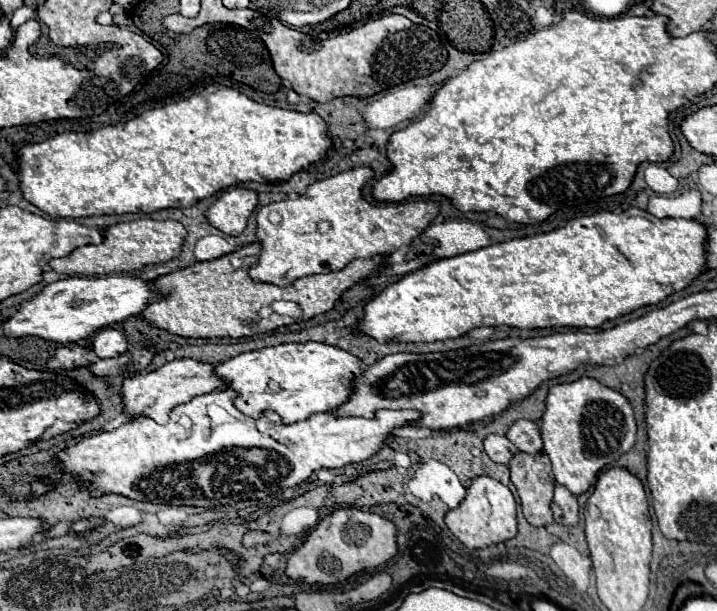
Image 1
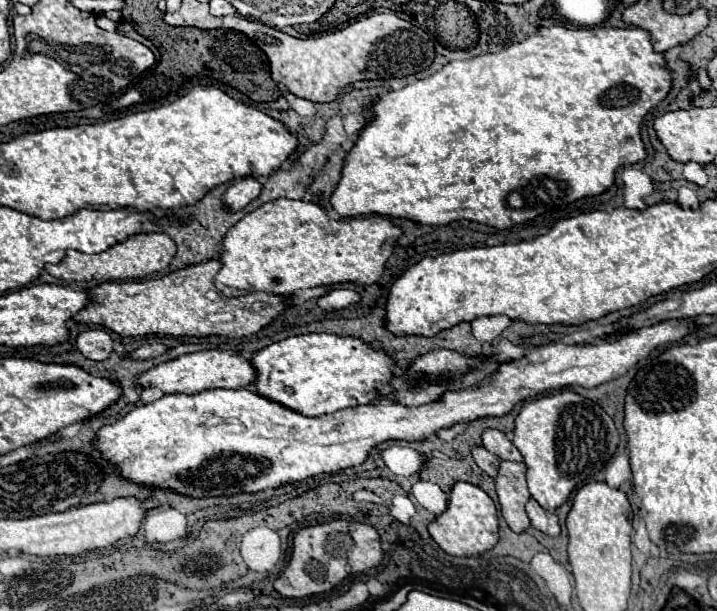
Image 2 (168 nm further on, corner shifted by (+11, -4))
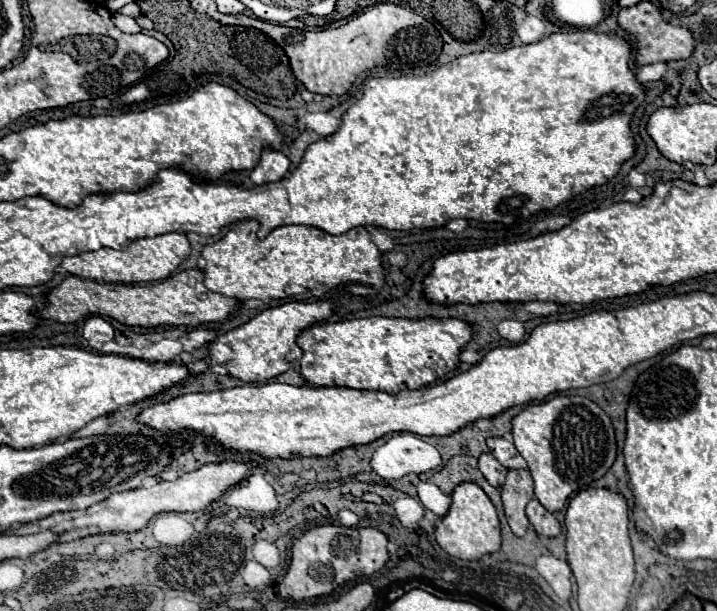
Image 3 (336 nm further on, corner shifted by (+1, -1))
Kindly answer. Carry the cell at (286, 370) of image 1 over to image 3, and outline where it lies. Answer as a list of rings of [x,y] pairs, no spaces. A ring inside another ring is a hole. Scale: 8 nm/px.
[[[360,318],[360,320],[342,320],[326,322],[304,330],[298,336],[298,346],[302,348],[300,374],[308,386],[314,388],[354,388],[354,390],[378,390],[388,394],[398,394],[400,390],[418,390],[426,384],[432,384],[446,374],[458,368],[458,354],[464,344],[472,338],[472,330],[462,320],[406,320],[406,318]]]

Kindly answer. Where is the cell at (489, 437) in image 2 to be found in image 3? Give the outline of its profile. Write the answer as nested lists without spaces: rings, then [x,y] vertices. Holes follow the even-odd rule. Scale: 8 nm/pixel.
[[[492,436],[486,440],[486,444],[490,448],[490,454],[494,454],[494,458],[506,468],[526,468],[526,460],[520,456],[512,440],[506,440],[502,436]]]

